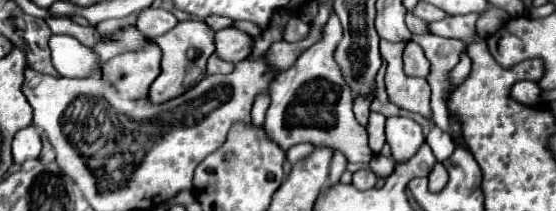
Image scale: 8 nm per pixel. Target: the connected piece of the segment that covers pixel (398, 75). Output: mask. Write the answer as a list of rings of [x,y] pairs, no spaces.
[[[380,41],[380,55],[382,55],[382,59],[388,61],[388,69],[386,69],[386,77],[384,77],[388,97],[394,105],[398,105],[402,109],[430,117],[432,111],[430,111],[428,81],[420,79],[420,77],[404,75],[402,49],[404,49],[404,43]]]

